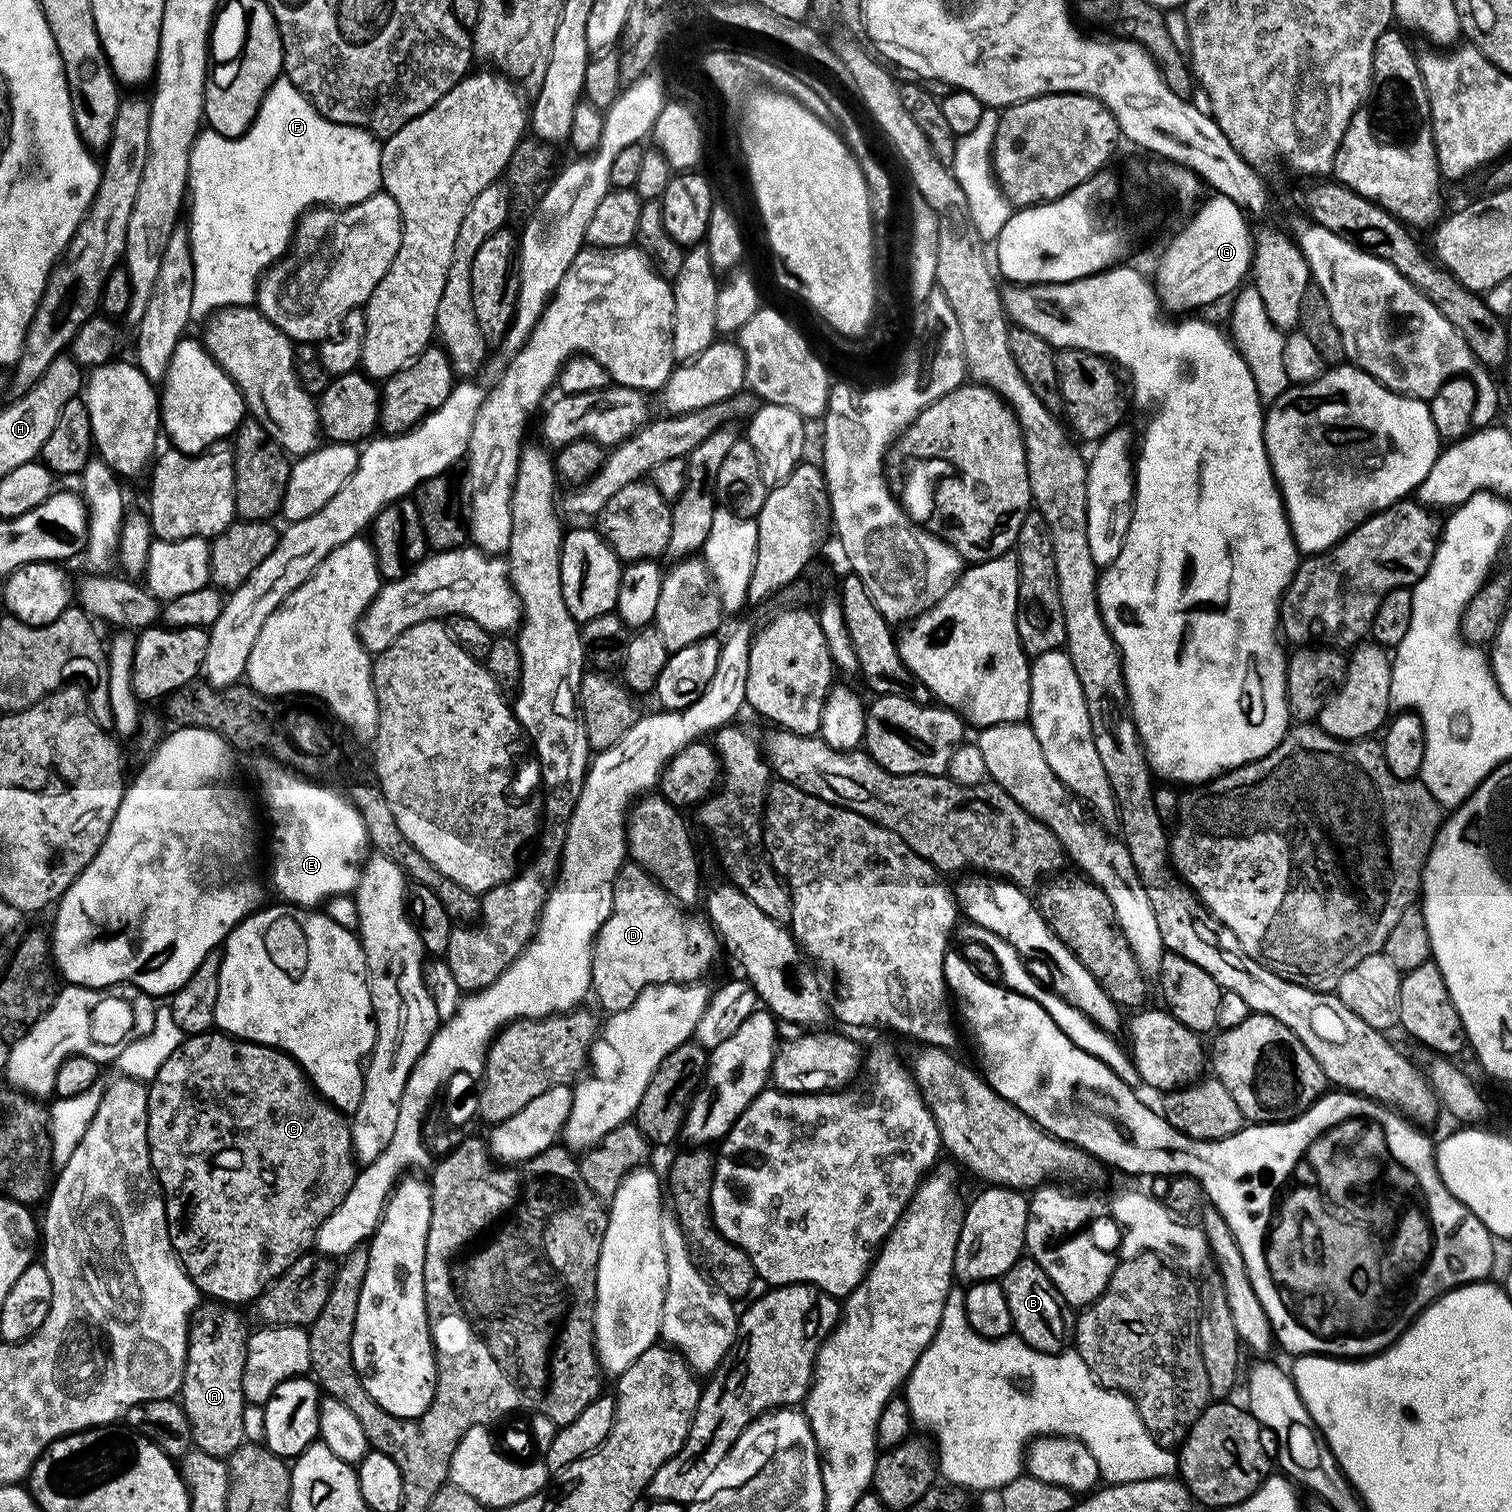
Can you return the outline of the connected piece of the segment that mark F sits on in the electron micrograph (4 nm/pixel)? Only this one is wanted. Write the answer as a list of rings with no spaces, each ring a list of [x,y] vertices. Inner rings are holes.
[[[287,78],[270,86],[246,135],[231,140],[205,127],[189,151],[187,195],[192,210],[186,228],[194,262],[191,319],[203,321],[222,308],[255,305],[264,273],[289,251],[301,216],[313,206],[349,208],[381,191],[381,147],[367,128],[330,122]]]

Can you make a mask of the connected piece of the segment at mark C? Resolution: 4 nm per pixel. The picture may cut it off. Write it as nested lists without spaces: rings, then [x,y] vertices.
[[[209,1030],[184,1038],[177,1049],[167,1056],[148,1084],[148,1149],[156,1181],[164,1192],[166,1206],[166,1234],[172,1239],[184,1269],[205,1297],[225,1300],[228,1304],[251,1305],[297,1259],[303,1257],[316,1242],[316,1232],[342,1206],[350,1186],[354,1186],[358,1165],[352,1154],[352,1126],[349,1117],[325,1100],[297,1060],[280,1048],[255,1044],[252,1040],[238,1040],[226,1032]]]

